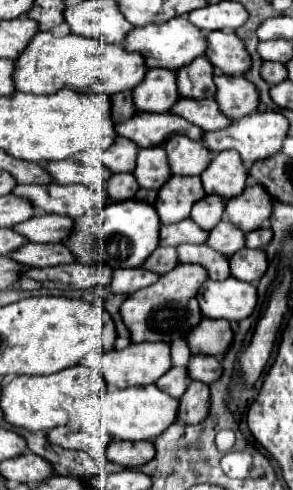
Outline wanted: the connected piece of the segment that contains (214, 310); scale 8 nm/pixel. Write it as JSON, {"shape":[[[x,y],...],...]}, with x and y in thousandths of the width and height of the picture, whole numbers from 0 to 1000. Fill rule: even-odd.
{"shape":[[[792,563],[758,576],[710,571],[683,592],[683,633],[696,633],[703,649],[819,657],[867,637],[874,616],[874,584]]]}

